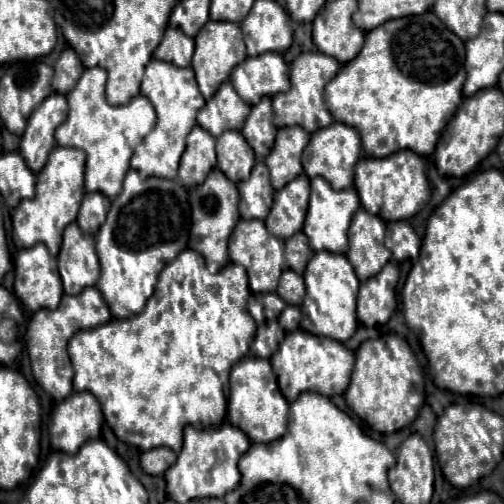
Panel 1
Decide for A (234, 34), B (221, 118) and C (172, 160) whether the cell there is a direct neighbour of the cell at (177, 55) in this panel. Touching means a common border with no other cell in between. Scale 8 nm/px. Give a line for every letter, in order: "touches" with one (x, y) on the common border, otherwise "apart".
A: touches (193, 51)
B: apart
C: touches (171, 62)

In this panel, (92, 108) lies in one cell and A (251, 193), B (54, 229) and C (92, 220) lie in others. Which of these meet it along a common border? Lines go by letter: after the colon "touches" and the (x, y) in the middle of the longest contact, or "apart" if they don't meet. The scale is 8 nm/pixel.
A: apart
B: touches (85, 161)
C: touches (100, 193)

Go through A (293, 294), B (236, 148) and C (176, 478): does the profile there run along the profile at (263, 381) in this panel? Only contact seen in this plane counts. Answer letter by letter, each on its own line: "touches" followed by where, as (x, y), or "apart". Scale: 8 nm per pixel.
A: apart
B: apart
C: touches (240, 431)

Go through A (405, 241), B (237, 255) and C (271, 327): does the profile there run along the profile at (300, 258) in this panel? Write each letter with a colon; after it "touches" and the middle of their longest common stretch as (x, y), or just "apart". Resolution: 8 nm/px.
A: apart
B: touches (285, 254)
C: apart

